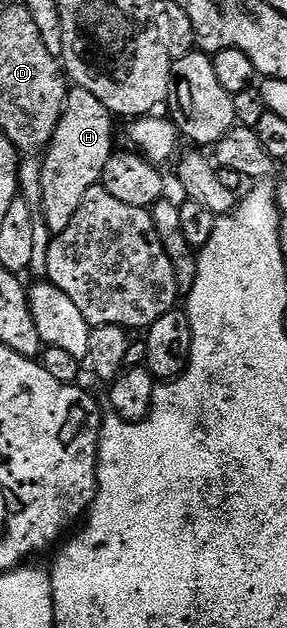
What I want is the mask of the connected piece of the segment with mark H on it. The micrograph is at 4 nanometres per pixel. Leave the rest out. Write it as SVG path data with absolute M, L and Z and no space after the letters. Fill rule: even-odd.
M76 86L68 89L59 126L41 160L39 216L50 233L67 230L67 226L71 226L71 218L75 218L79 211L87 190L100 185L103 170L115 151L113 123L113 113L107 110L107 106L103 106L103 102L99 102L99 98L95 98L95 94L91 94L91 90Z

